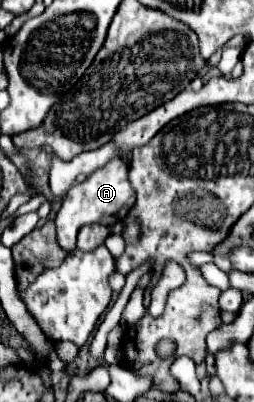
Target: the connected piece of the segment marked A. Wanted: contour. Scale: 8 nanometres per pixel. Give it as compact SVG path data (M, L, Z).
M113 157L105 167L91 173L83 183L77 183L71 187L71 191L65 195L63 205L55 217L57 241L65 251L75 249L75 239L77 239L77 233L83 225L91 225L91 223L115 225L117 221L121 223L127 217L127 213L131 211L133 201L135 201L135 191L129 183L127 171L129 171L129 167L123 163L123 159Z

